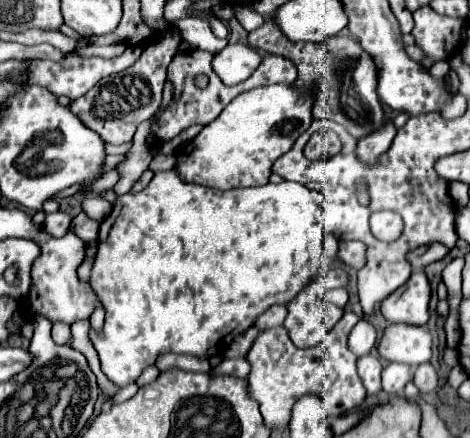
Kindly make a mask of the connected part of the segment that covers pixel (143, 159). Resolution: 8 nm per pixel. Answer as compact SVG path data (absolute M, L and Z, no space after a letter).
M154 118L148 120L148 122L144 122L144 124L140 124L140 128L136 130L132 148L124 154L126 160L122 160L116 166L116 170L120 174L120 180L114 186L114 192L118 196L126 194L132 188L132 184L142 176L142 172L148 168L148 164L152 160L152 154L148 152L148 146L146 146L146 134L148 134L148 128L152 126L152 122L154 122Z

